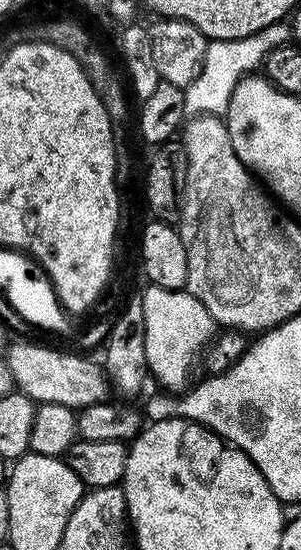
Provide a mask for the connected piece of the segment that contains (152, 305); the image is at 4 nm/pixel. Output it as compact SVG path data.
M148 285L142 291L145 320L145 360L152 379L160 382L167 392L183 392L195 370L195 357L212 345L217 334L217 323L209 316L209 308L201 304L186 289L166 290Z

